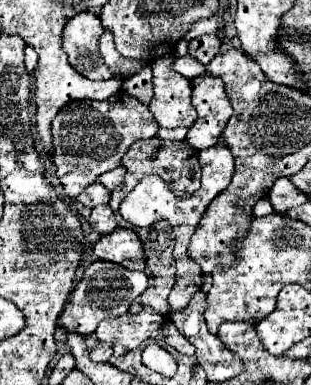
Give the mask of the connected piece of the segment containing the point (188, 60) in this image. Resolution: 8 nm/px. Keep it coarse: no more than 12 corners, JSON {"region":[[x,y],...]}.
{"region":[[176,57],[174,71],[188,79],[204,73],[194,57]]}

